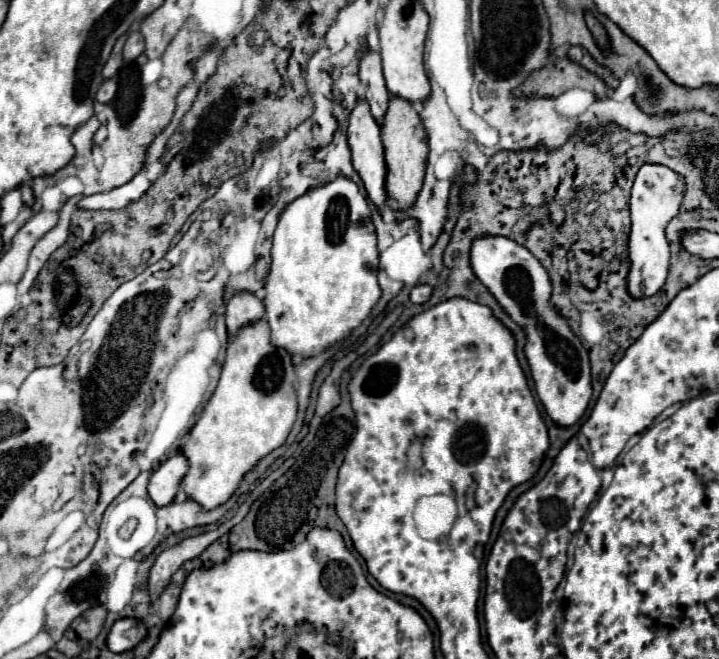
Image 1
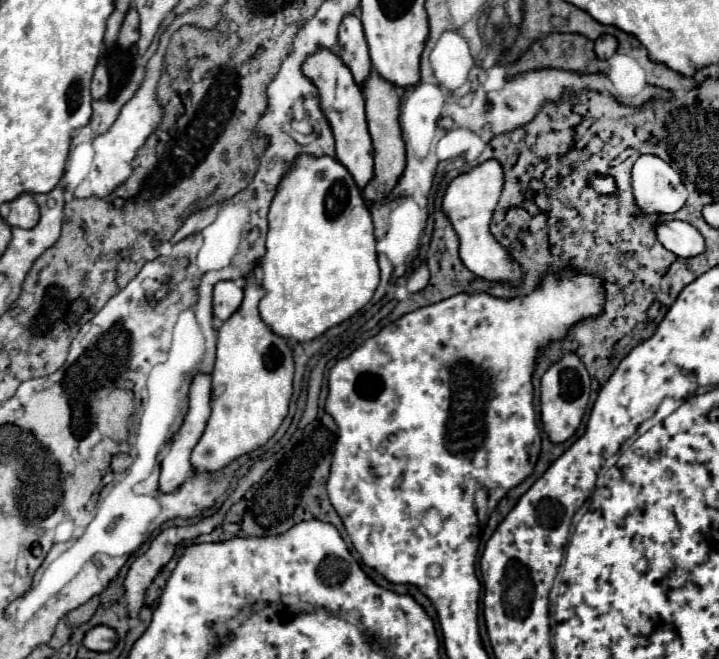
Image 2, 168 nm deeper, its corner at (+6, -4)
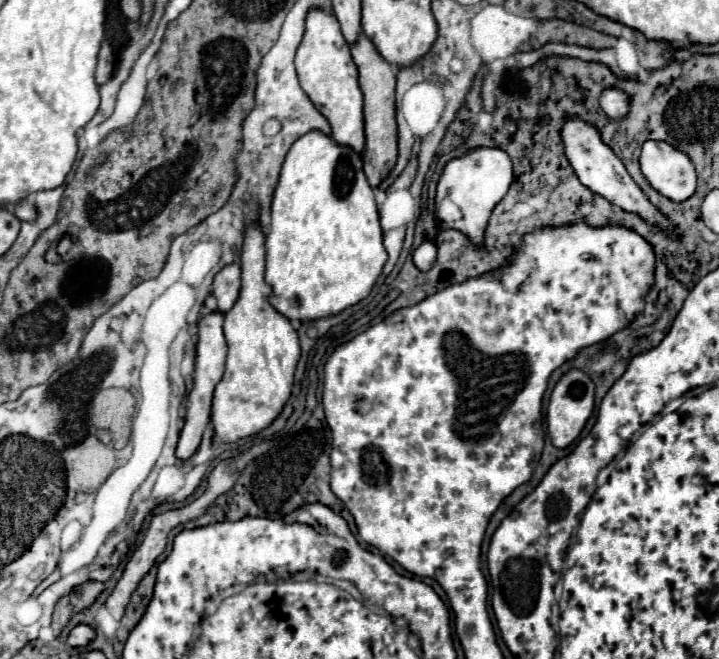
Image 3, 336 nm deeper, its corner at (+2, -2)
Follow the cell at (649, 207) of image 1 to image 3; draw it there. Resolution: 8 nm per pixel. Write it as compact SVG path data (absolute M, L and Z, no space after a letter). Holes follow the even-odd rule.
M646 140L640 154L640 168L650 186L674 202L684 202L696 192L692 160L672 144Z

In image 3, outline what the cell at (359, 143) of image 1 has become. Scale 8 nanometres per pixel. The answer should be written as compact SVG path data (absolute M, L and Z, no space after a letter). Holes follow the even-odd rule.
M312 8L304 20L304 38L296 52L296 68L302 90L332 126L332 138L338 144L362 152L362 92L358 88L358 68L350 56L350 46L340 32L340 24L330 10Z

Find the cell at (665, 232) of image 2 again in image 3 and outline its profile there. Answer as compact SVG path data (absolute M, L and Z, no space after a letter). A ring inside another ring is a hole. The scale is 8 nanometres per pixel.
M570 116L570 120L564 120L564 126L562 126L562 142L564 142L566 158L570 160L576 176L594 194L604 196L608 202L612 202L628 212L640 214L646 222L656 224L662 230L668 230L668 232L674 230L674 226L668 222L668 218L650 204L650 200L644 196L644 192L638 188L638 184L626 172L622 160L618 160L618 156L614 156L612 148L602 142L602 138L598 136L598 128L594 128L592 124L586 124L586 120L574 120L574 116Z

